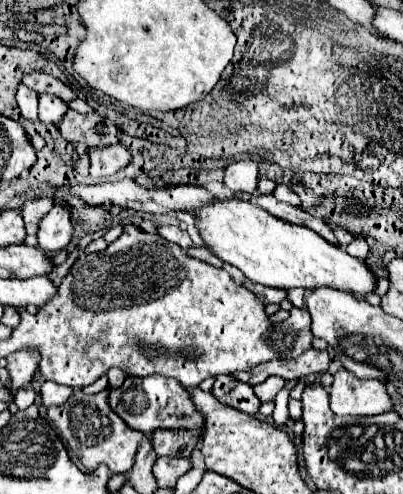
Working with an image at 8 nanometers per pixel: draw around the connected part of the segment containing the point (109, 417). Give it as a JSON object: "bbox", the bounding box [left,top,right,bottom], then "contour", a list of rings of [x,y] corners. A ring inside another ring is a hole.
{"bbox":[48,388,144,474],"contour":[[[76,388],[64,406],[48,408],[48,420],[52,420],[58,434],[68,442],[68,446],[72,448],[72,452],[78,456],[78,460],[84,464],[86,470],[92,472],[96,470],[98,464],[104,462],[108,464],[112,474],[120,472],[126,474],[134,464],[144,434],[128,428],[124,420],[120,420],[120,416],[116,416],[112,408],[108,408],[106,396],[108,390],[100,394],[84,394],[80,388]]]}

